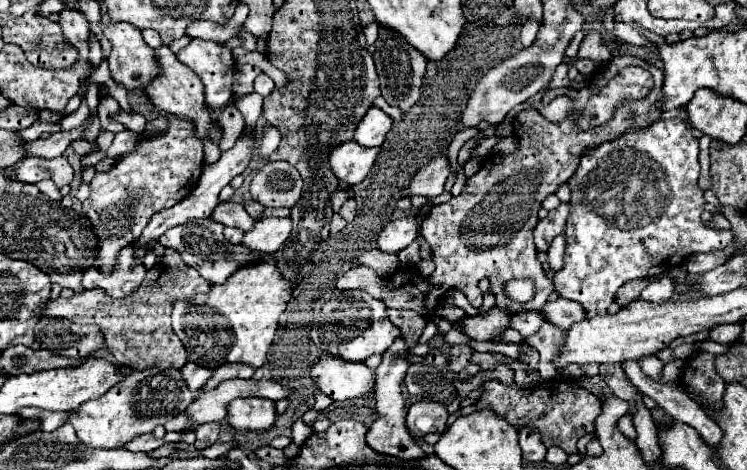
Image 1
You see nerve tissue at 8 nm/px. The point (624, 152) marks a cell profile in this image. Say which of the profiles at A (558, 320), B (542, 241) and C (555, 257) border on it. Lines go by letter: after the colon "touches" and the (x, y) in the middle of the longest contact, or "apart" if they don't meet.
A: touches (577, 302)
B: touches (567, 217)
C: touches (564, 253)

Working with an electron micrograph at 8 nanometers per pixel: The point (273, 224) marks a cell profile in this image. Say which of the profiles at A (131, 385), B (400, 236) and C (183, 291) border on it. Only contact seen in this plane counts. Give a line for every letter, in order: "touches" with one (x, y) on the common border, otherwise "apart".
A: apart
B: apart
C: apart

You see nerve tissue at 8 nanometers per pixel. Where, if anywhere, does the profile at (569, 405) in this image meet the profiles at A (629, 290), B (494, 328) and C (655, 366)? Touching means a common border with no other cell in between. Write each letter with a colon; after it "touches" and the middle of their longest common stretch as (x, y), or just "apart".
A: apart
B: apart
C: apart

